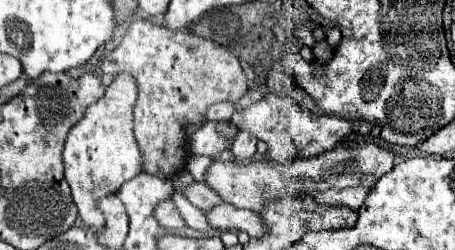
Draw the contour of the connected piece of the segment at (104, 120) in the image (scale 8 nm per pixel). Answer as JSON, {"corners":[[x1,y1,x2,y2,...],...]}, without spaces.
{"corners":[[119,73,105,95,87,107,85,117,67,135,63,149,65,179,71,187,81,221,91,229,101,229,105,225,105,217,97,203,103,197,117,193,125,181,141,173,141,153,133,137,133,109,137,95,139,89,135,79,129,73]]}

